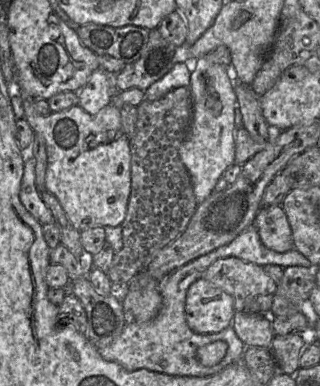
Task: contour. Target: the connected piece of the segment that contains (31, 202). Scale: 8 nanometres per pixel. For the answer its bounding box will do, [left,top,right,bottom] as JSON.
[19,150,54,224]

